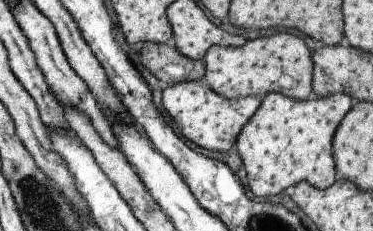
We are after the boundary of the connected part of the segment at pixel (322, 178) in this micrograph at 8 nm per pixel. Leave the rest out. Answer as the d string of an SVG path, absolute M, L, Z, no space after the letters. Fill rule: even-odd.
M277 92L266 93L256 112L241 128L234 145L246 171L249 191L255 197L273 197L297 182L307 182L318 190L333 185L337 173L331 151L332 137L343 116L351 109L351 101L351 96L340 93L322 98L311 97L305 101L294 100Z

